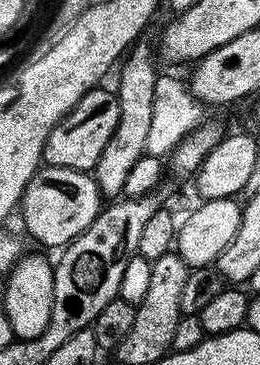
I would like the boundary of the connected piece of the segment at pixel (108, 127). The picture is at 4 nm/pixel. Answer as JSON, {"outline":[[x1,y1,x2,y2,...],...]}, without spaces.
{"outline":[[106,86,93,88,86,92,76,106,48,134,46,144,42,148,43,161,51,168,71,168,77,172,89,173,96,166,108,138,112,138,112,130,116,130,116,122,120,122,120,102,113,91]]}

